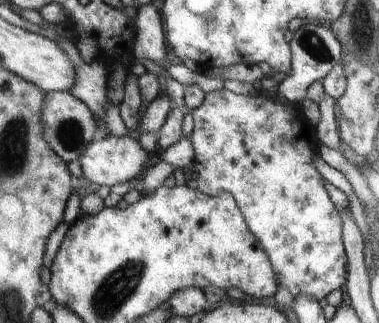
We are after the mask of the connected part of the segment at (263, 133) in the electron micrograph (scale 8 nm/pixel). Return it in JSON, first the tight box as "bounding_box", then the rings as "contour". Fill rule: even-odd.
{"bounding_box":[190,90,346,301],"contour":[[[216,90],[205,94],[205,100],[192,111],[193,132],[190,142],[194,148],[192,170],[198,180],[197,190],[211,196],[232,194],[247,226],[271,259],[276,280],[294,298],[308,296],[320,301],[328,294],[342,288],[346,282],[346,244],[343,243],[343,220],[330,200],[324,180],[318,174],[312,158],[316,146],[310,142],[313,124],[300,114],[300,104],[280,102],[266,98],[266,92],[238,95],[228,90]]]}

